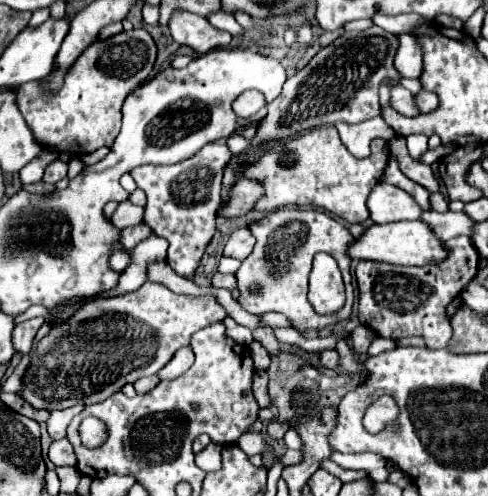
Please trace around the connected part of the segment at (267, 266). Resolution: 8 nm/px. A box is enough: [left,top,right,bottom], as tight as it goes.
[235,210,353,334]

